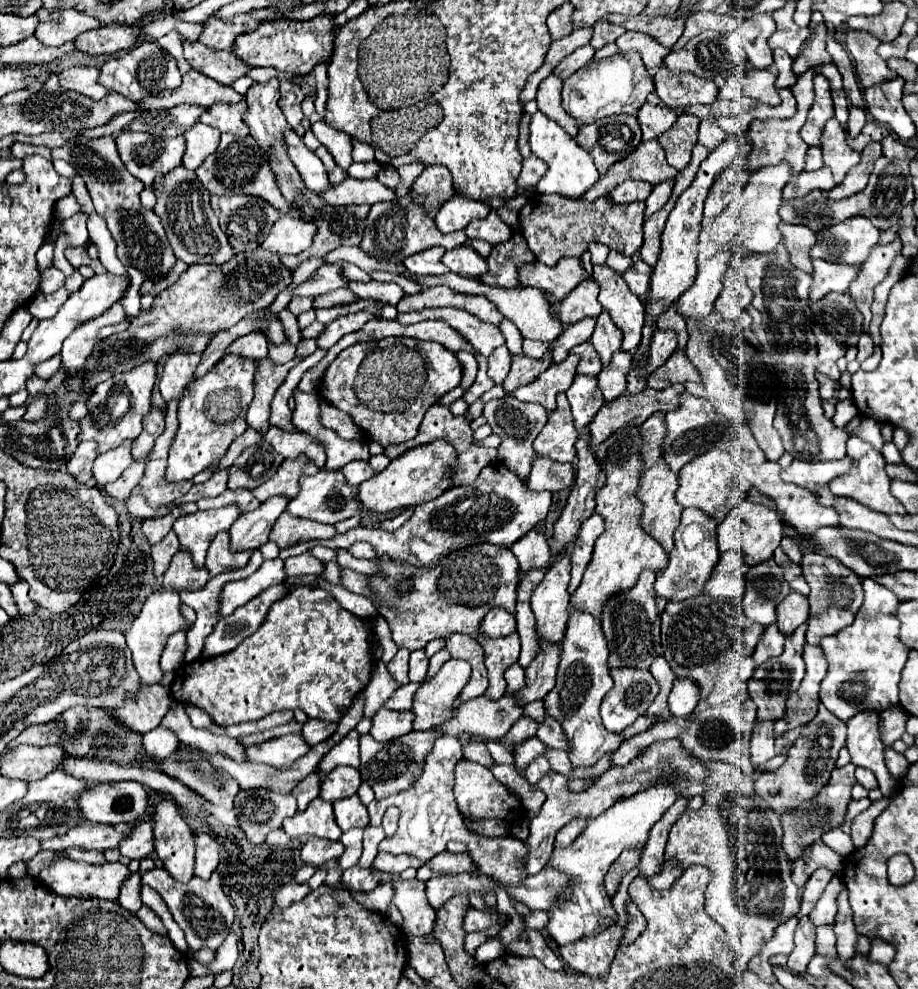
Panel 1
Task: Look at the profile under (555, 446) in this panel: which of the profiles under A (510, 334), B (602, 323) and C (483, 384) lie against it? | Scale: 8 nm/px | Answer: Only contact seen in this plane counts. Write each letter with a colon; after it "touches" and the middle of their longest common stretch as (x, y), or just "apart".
A: apart
B: apart
C: apart

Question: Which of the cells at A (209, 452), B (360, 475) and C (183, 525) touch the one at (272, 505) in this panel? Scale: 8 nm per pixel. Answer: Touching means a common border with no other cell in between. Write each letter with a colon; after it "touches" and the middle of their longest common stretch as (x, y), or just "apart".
A: apart
B: apart
C: touches (233, 523)

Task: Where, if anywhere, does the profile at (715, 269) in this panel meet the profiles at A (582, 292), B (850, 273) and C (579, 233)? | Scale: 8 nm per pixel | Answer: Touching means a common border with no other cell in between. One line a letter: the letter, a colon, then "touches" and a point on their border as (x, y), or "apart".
A: apart
B: apart
C: apart

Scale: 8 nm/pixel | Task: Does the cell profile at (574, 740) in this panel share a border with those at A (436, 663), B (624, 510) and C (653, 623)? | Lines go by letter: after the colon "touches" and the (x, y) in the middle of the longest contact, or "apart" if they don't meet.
A: apart
B: touches (587, 613)
C: touches (606, 644)

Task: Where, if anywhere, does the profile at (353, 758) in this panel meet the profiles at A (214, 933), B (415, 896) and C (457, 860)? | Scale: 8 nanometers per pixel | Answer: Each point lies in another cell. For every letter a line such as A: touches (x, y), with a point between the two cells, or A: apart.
A: apart
B: apart
C: apart

